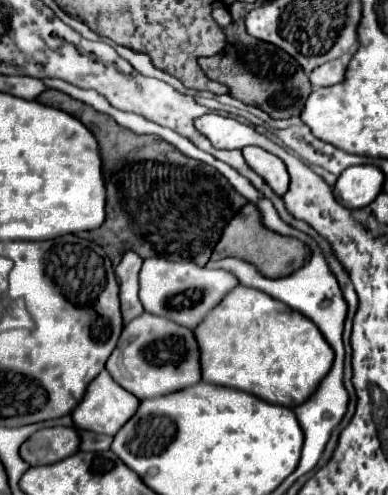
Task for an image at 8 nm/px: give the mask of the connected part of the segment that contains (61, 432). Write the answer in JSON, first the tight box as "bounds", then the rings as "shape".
{"bounds":[19,427,79,465],"shape":[[[47,427],[33,433],[19,449],[29,465],[49,465],[79,451],[79,435],[75,427]]]}

